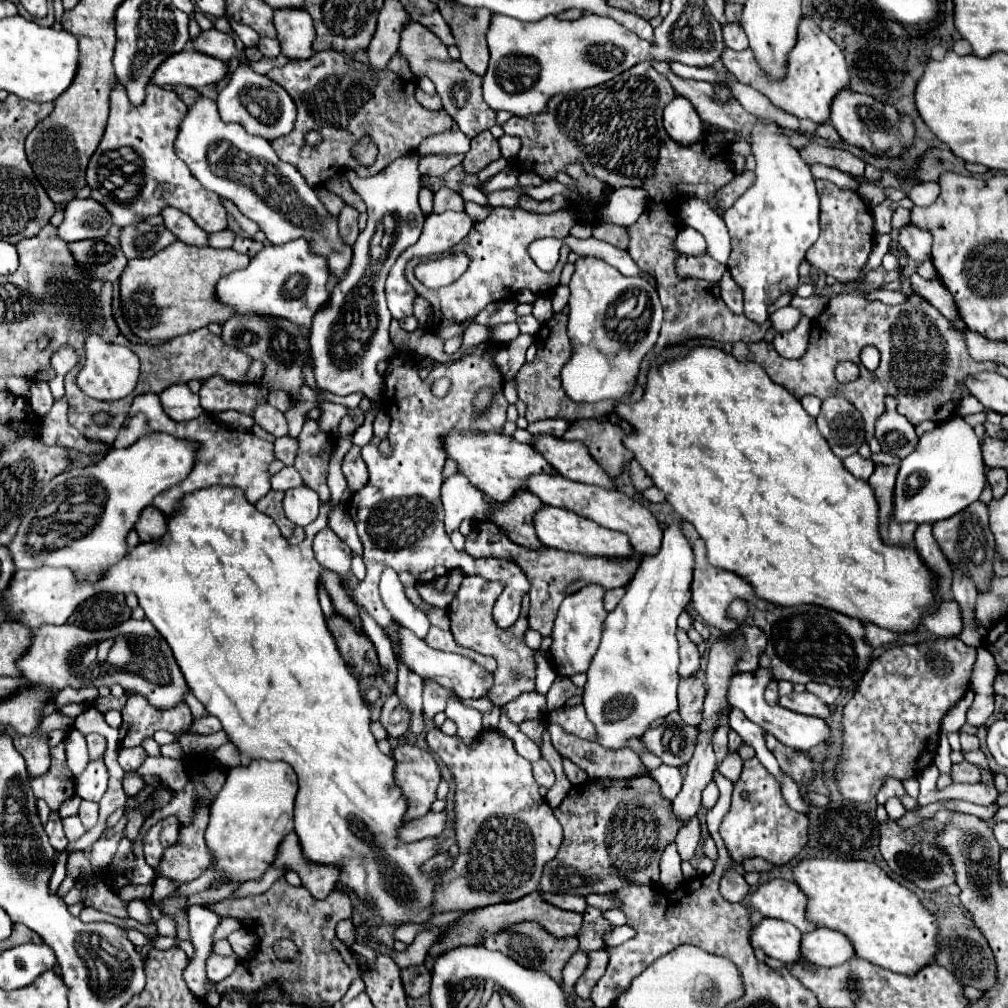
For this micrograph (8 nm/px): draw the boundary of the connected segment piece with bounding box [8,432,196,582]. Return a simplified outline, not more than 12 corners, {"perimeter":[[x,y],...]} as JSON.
{"perimeter":[[156,432],[60,472],[8,544],[16,568],[98,582],[196,462]]}

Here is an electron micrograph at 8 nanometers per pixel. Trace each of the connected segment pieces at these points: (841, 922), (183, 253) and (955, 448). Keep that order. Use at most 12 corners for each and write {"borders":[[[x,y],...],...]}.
{"borders":[[[802,860],[808,918],[914,976],[938,922],[864,860]],[[174,242],[130,260],[124,320],[160,342],[224,324],[216,282],[246,268],[232,248]],[[960,416],[900,464],[896,522],[940,522],[986,486]]]}

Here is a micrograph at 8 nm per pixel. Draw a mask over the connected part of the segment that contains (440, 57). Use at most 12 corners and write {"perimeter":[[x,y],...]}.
{"perimeter":[[410,22],[400,54],[468,138],[496,124],[482,78]]}

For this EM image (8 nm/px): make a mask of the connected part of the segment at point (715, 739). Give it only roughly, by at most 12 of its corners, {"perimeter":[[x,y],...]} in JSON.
{"perimeter":[[718,726],[712,748],[718,764],[728,754],[728,728]]}

